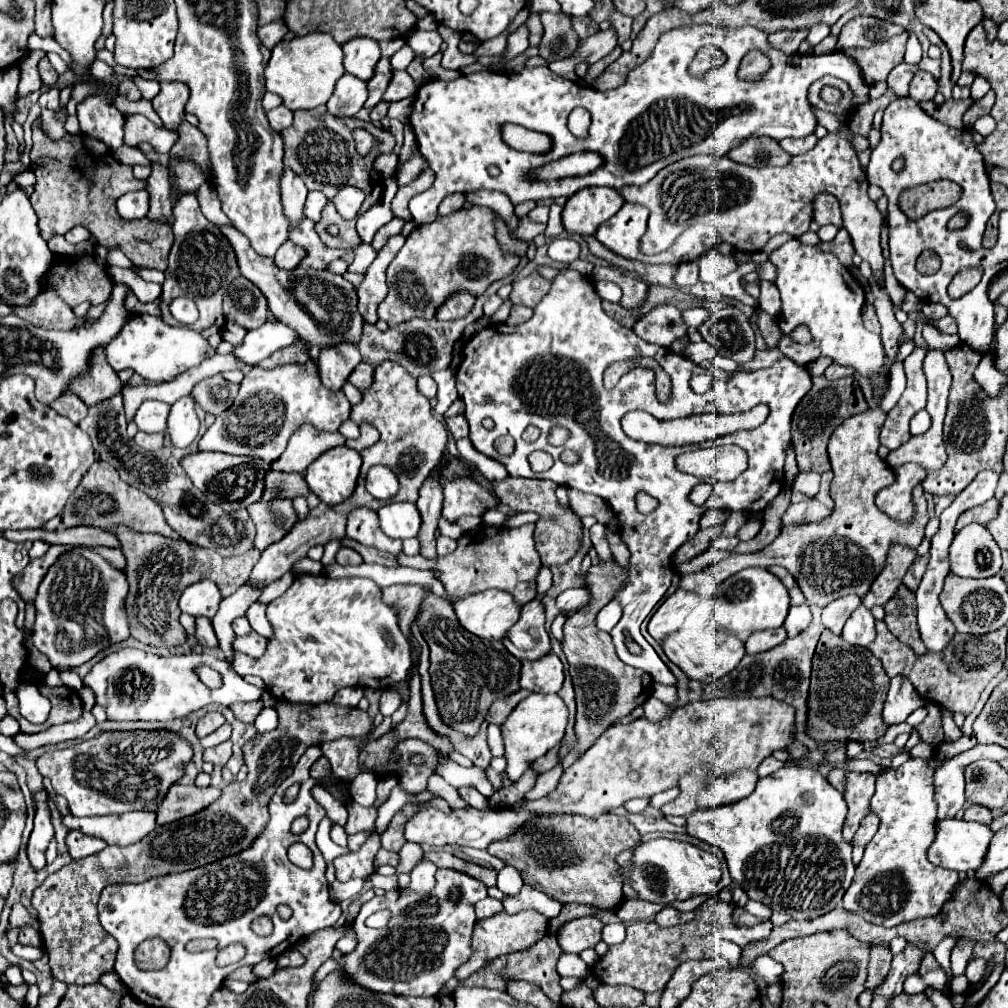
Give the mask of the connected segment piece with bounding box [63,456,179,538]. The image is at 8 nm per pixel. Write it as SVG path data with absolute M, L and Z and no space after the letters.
M99 456L93 466L87 470L85 478L79 482L77 490L71 494L65 510L63 510L63 526L95 526L101 530L111 530L117 524L125 524L139 532L157 532L169 538L179 538L179 534L165 522L161 506L151 500L145 492L123 482L113 466L103 462Z

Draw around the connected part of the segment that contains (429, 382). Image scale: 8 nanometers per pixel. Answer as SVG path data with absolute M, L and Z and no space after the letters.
M421 376L417 378L419 391L427 398L433 398L435 392L437 392L437 384L431 376Z

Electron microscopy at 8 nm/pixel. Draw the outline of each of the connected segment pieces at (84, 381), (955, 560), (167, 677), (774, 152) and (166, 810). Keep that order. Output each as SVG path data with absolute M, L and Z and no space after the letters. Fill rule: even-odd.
M101 346L93 352L93 358L89 360L89 370L81 378L73 378L73 382L69 382L69 388L87 406L93 406L93 404L121 392L121 382L119 382L115 370L109 368Z
M969 524L957 532L953 544L949 548L951 572L961 578L991 578L1001 570L1001 552L989 530L981 524Z
M123 648L111 652L103 660L99 660L91 672L83 678L83 686L91 688L95 694L95 702L105 708L107 720L175 720L185 718L191 712L201 710L209 704L229 706L233 702L251 702L261 698L261 688L247 684L239 674L229 668L229 662L219 660L209 654L187 654L187 656L159 656L153 652L143 652L137 648ZM199 664L209 664L223 676L223 686L217 690L209 690L195 674Z
M749 138L745 140L741 146L733 148L733 152L729 152L729 158L733 162L739 164L747 164L747 166L785 166L791 156L779 146L777 140L773 138Z
M173 784L169 788L169 794L157 808L157 824L167 824L181 820L185 816L193 816L207 808L211 802L215 802L221 796L221 790L215 786L197 788L197 786L183 786Z

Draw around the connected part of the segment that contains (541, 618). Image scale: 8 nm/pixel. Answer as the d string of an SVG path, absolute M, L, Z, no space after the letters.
M531 600L521 608L521 618L503 638L507 650L519 660L537 660L551 650L551 640L545 630L545 608L541 600Z

